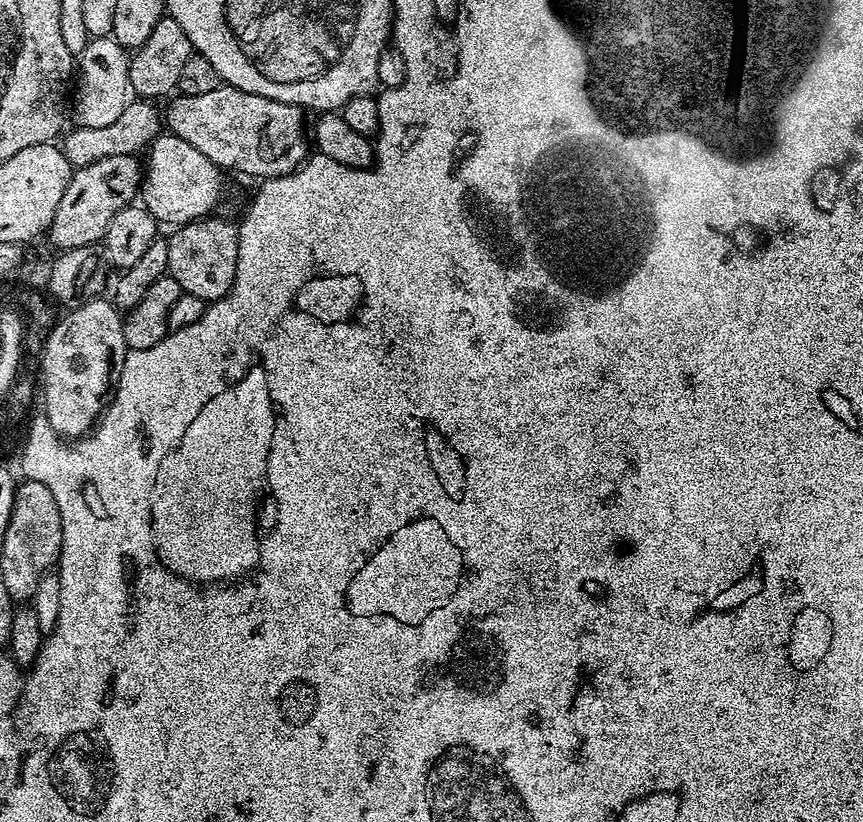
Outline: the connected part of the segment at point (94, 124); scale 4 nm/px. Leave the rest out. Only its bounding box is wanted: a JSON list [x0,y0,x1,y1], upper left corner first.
[72,37,130,129]

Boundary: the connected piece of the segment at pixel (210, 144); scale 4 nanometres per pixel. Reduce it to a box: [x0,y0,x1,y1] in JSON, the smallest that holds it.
[167,83,310,181]

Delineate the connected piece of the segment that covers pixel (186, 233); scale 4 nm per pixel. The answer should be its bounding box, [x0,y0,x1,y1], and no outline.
[167,214,239,302]

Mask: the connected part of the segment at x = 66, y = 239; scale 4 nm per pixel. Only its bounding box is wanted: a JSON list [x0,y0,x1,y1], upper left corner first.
[47,154,142,250]

